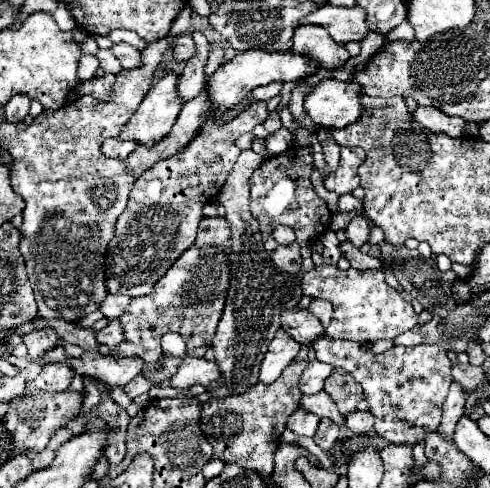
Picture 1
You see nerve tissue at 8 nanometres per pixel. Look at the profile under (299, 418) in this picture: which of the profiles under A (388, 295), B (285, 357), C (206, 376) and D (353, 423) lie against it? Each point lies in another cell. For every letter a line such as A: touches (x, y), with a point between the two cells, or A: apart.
A: apart
B: apart
C: apart
D: apart

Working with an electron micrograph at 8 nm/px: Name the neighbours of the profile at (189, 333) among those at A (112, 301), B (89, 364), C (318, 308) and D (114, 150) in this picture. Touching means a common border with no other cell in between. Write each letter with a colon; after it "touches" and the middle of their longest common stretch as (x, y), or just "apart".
A: touches (126, 308)
B: touches (130, 356)
C: apart
D: apart

